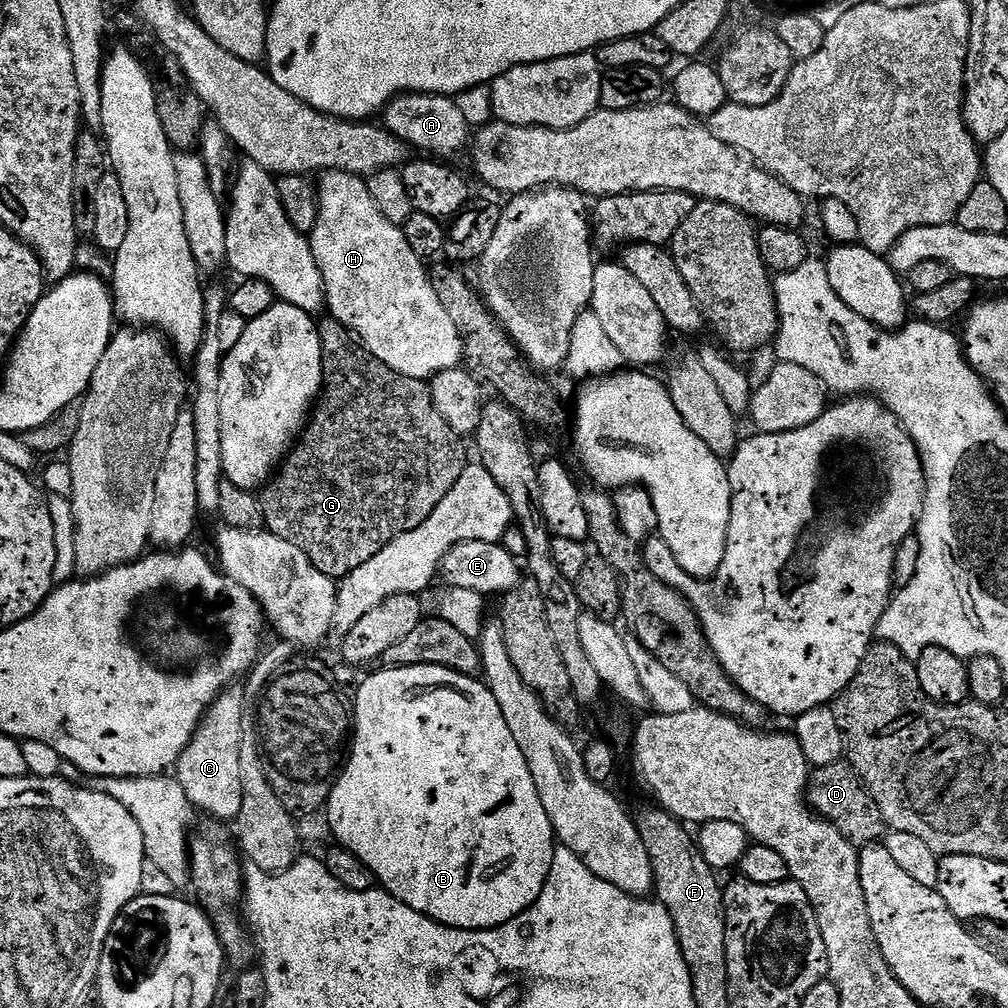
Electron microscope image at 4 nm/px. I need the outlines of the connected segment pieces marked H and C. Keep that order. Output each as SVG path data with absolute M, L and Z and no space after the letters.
M326 172L319 177L318 191L320 193L320 209L310 239L312 241L314 262L322 274L326 308L327 311L332 311L331 319L335 323L341 324L343 328L348 329L356 337L357 341L363 344L364 349L370 354L374 354L374 358L386 362L386 366L390 366L390 370L398 370L398 374L406 374L406 378L418 378L428 382L431 381L433 376L438 375L440 371L461 367L464 358L464 337L454 326L454 322L450 322L450 314L446 314L442 302L438 302L438 294L434 294L429 269L426 267L425 261L420 260L418 254L414 254L414 250L410 250L410 242L406 242L403 227L394 222L389 222L382 215L382 210L378 210L378 206L374 206L374 198L370 198L367 179L349 172Z
M233 686L226 691L221 692L217 700L208 707L208 713L204 715L200 725L196 728L196 733L192 735L191 742L186 746L186 750L182 750L182 754L178 758L178 762L174 765L174 775L177 782L182 786L182 790L186 794L186 798L192 803L193 809L199 810L200 808L207 817L221 822L235 821L238 810L242 810L242 758L238 758L238 746L242 746L242 730L246 727L246 720L244 720L244 692L240 686Z

